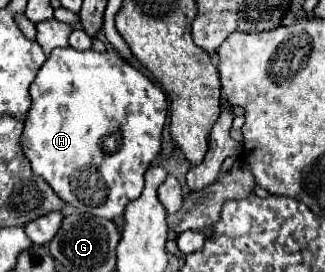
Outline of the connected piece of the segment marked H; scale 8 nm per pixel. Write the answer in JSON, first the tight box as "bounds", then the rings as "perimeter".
{"bounds":[21,48,167,220],"perimeter":[[[55,48],[31,84],[31,110],[25,120],[21,144],[31,168],[55,194],[99,218],[115,220],[125,206],[139,198],[147,168],[161,150],[161,132],[167,118],[167,96],[145,74],[135,70],[117,52],[79,52],[75,48]]]}

